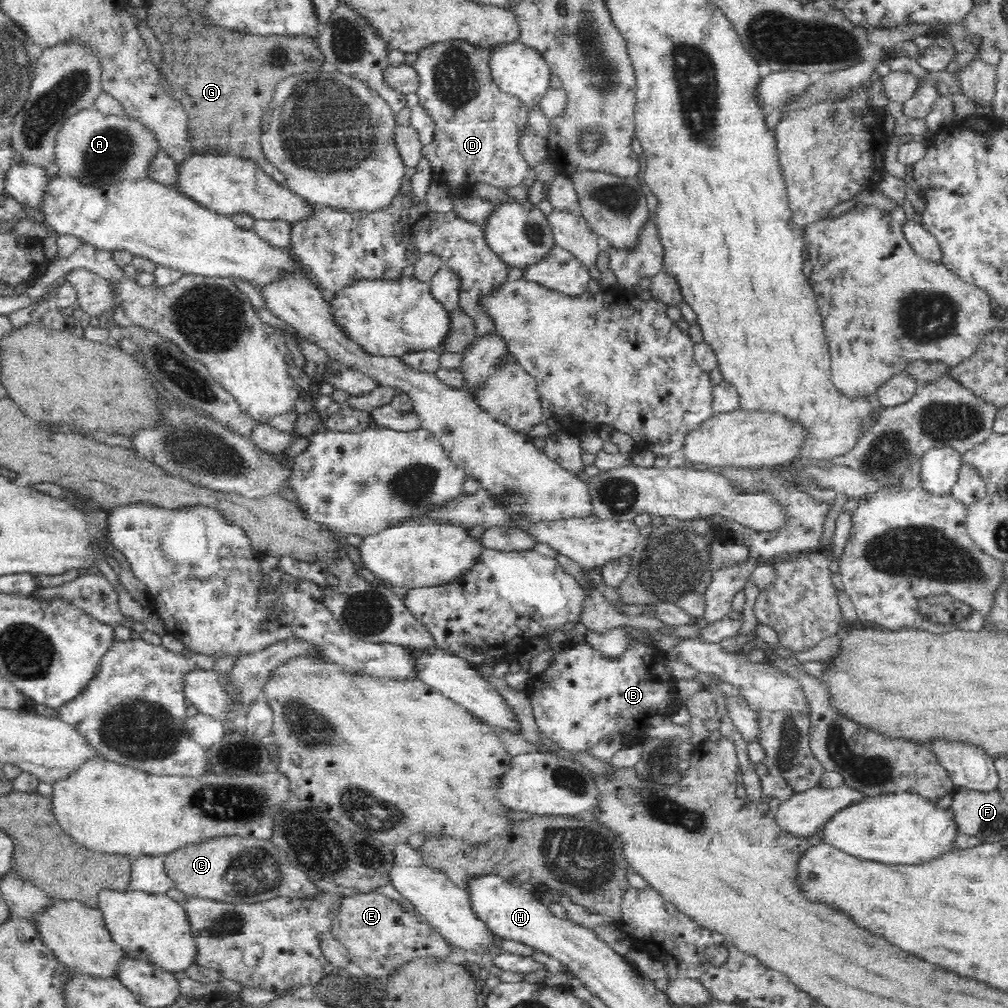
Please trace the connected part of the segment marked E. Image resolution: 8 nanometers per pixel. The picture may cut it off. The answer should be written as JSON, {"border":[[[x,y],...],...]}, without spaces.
{"border":[[[376,892],[344,898],[332,925],[333,937],[348,949],[351,961],[362,969],[365,977],[385,980],[404,964],[426,957],[433,956],[454,964],[461,964],[469,957],[465,951],[454,950],[435,927],[423,922],[416,913],[404,910],[398,900]]]}

